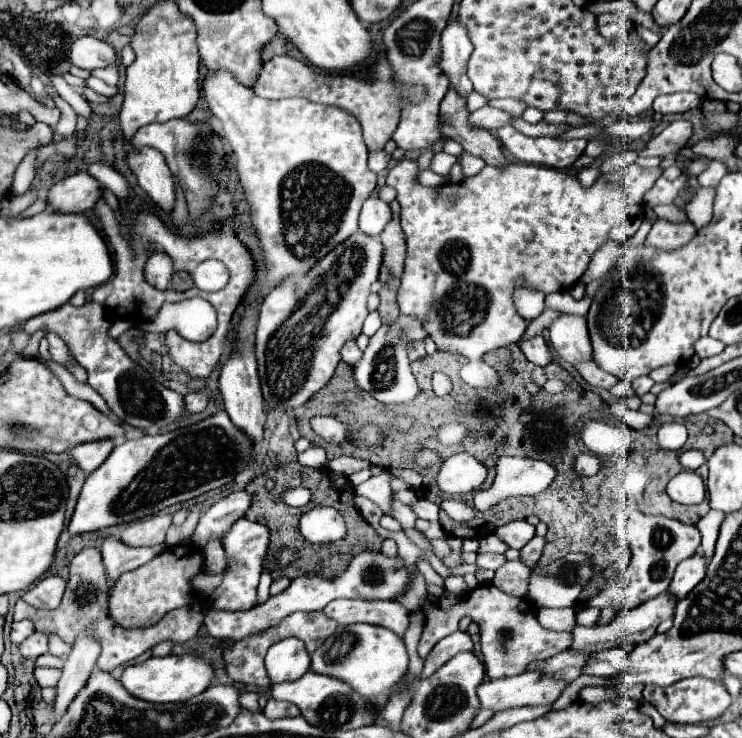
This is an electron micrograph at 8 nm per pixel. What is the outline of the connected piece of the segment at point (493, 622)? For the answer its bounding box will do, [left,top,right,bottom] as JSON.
[419,586,571,678]

